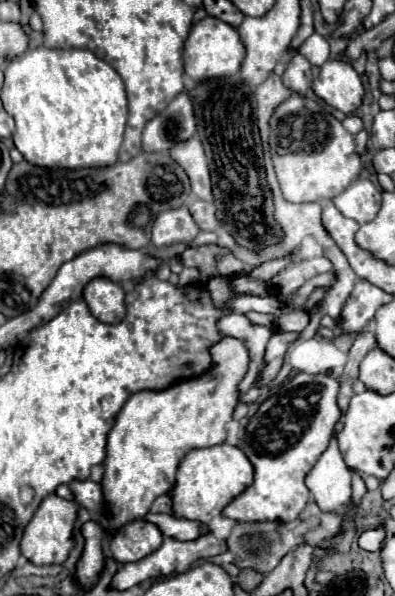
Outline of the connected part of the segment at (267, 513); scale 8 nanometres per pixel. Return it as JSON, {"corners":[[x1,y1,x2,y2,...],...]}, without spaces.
{"corners":[[297,373,289,381,285,381,273,397,261,403,261,407,249,421,249,431,243,443,243,451,247,453,247,459,255,469,255,481,223,509,225,517,237,521,293,521,305,509,309,501,309,489,305,487,303,479,331,443,331,437,335,435,335,425,341,419,341,407,337,403,339,387,341,381,337,381,333,373]]}

